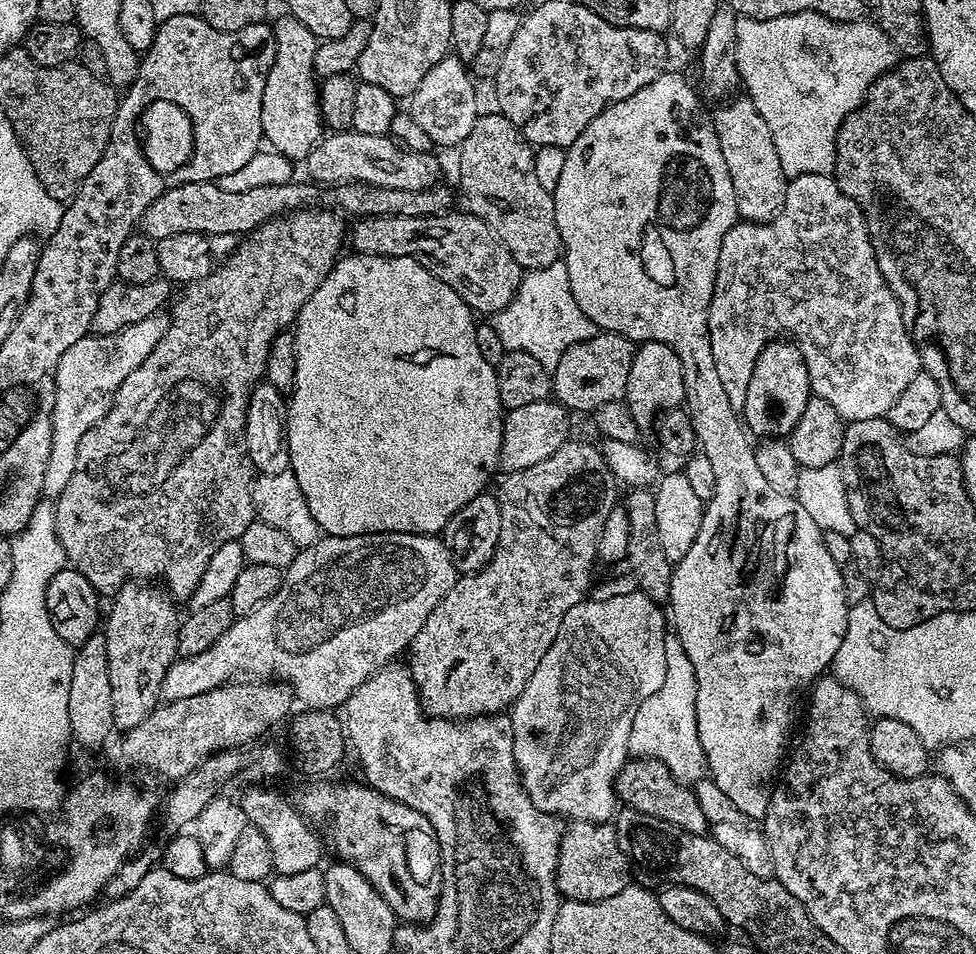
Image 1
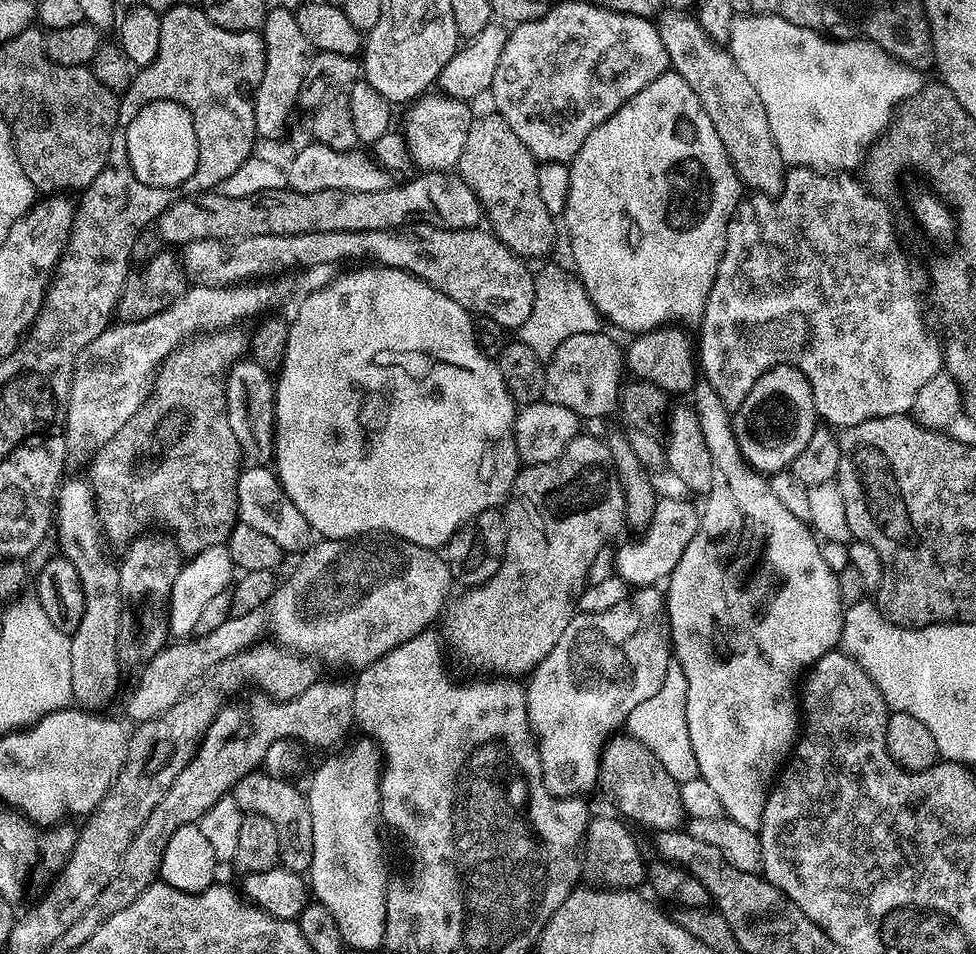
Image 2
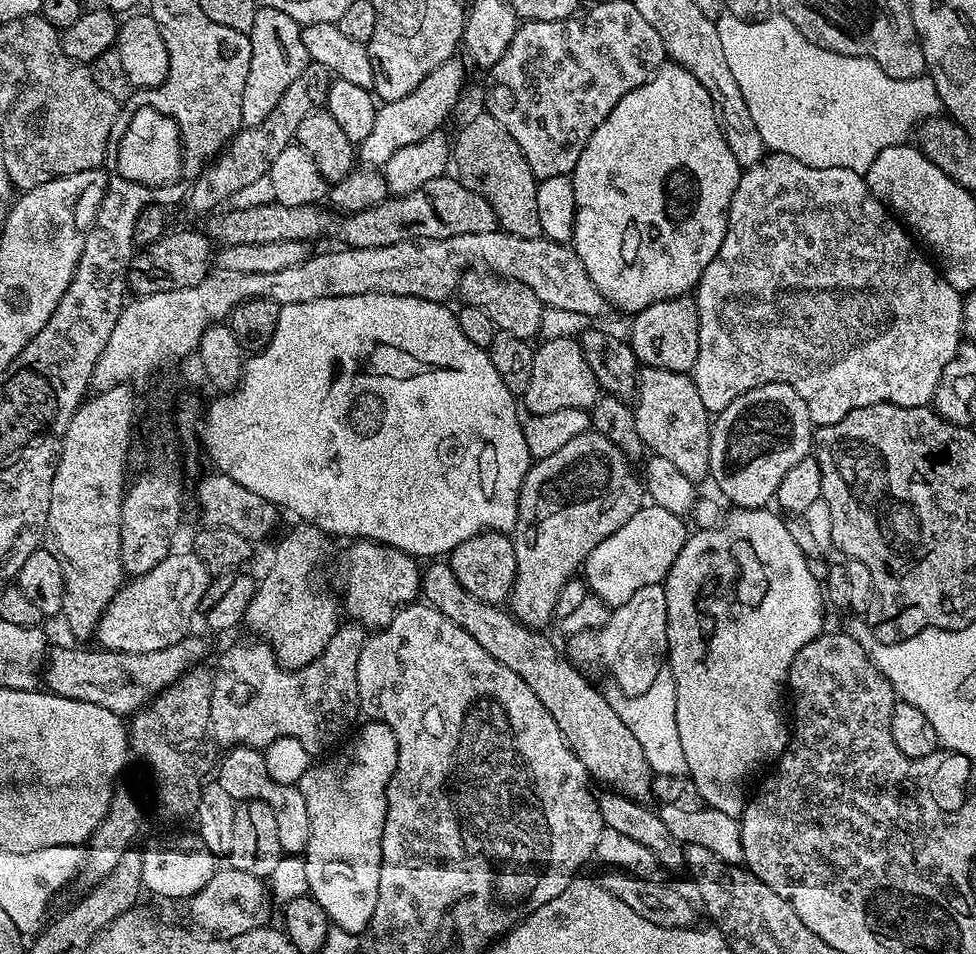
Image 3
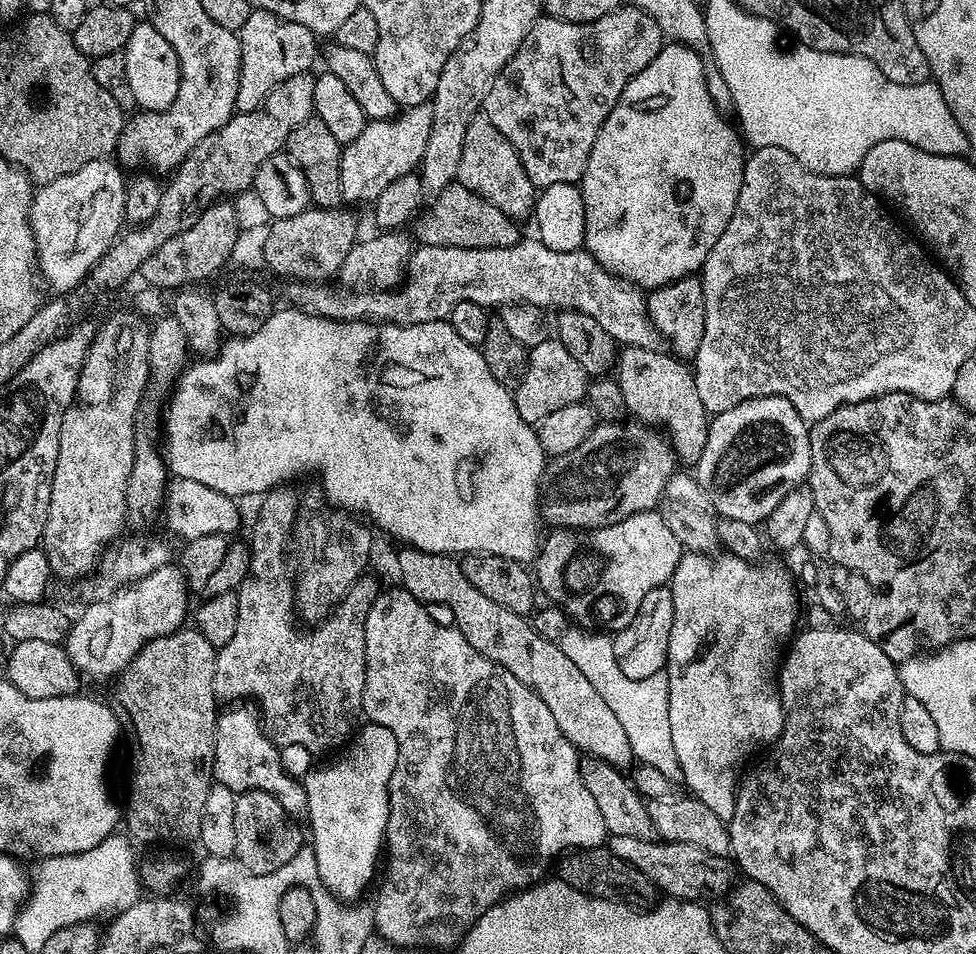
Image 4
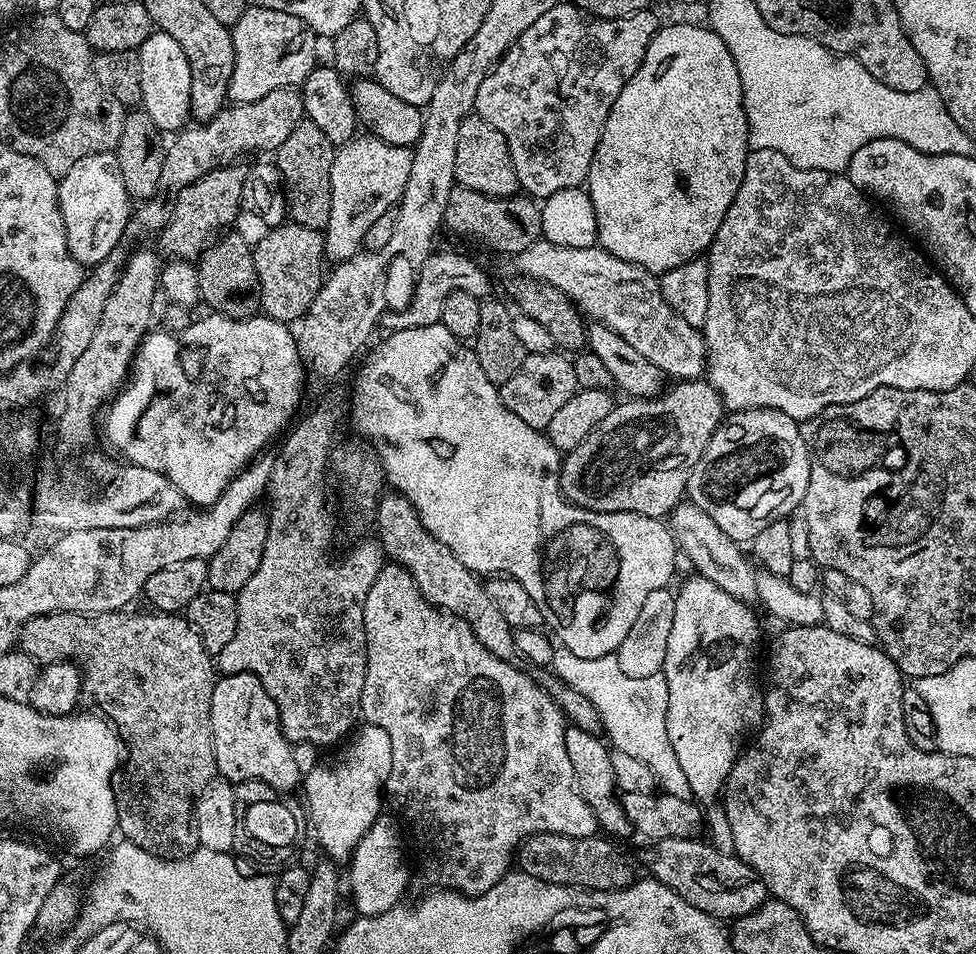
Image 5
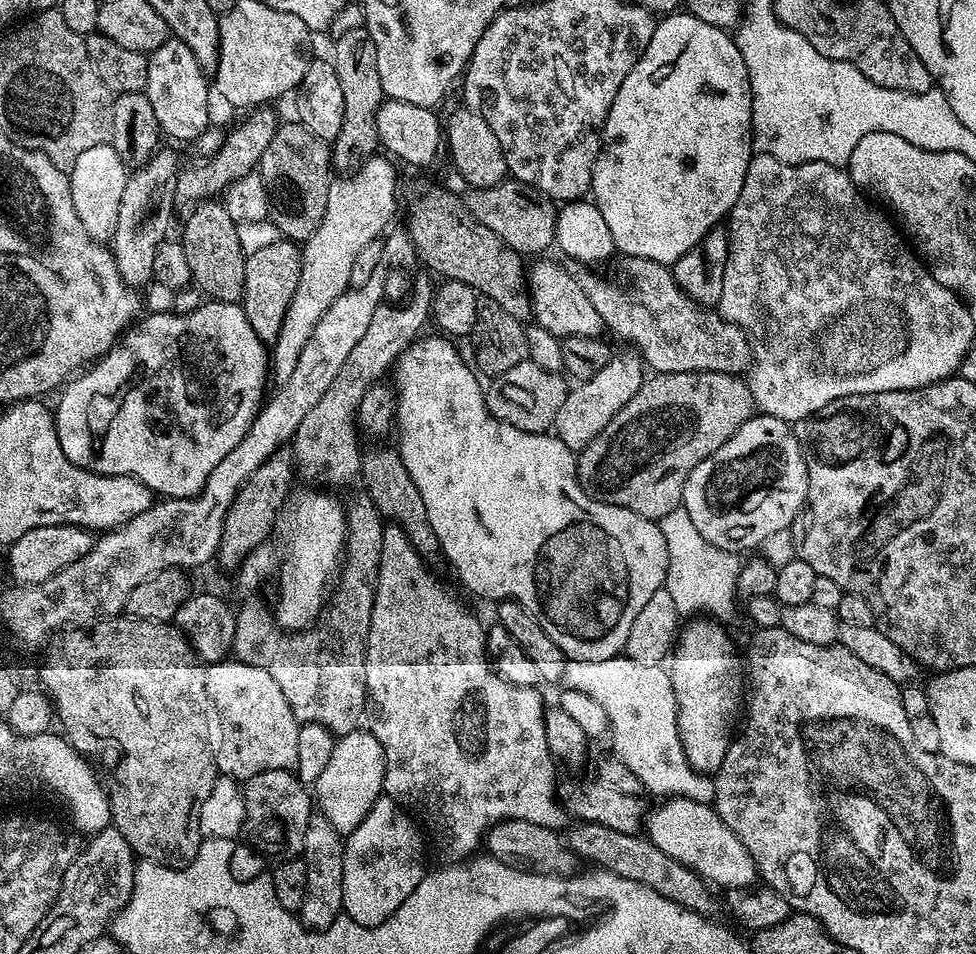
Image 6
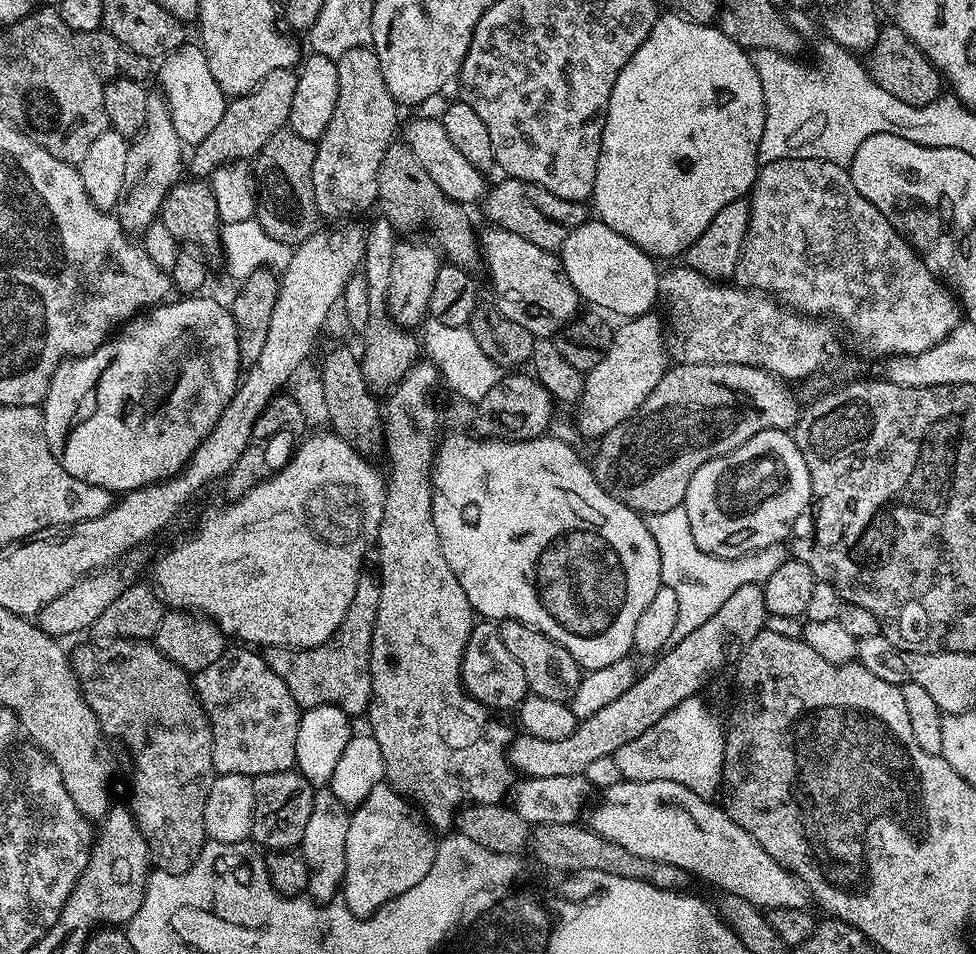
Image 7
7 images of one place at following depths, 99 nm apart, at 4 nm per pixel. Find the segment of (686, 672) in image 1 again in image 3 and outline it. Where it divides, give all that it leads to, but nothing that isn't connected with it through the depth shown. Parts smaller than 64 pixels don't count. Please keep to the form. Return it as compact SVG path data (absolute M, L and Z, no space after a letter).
M661 667L658 678L650 690L627 694L614 688L607 693L607 698L618 714L618 718L630 729L630 734L638 739L642 746L642 754L657 776L683 776L688 771L686 754L682 754L682 741L678 738L678 722L676 721L676 683L672 677L672 669Z

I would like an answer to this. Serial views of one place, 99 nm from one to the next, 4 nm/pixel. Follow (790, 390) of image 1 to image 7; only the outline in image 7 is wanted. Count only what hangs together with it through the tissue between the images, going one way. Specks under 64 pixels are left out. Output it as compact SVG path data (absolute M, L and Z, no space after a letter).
M771 428L754 434L754 438L742 442L742 446L733 452L698 466L698 470L694 470L694 478L690 478L682 506L686 510L686 518L690 518L690 534L694 534L694 542L698 542L706 554L729 560L748 556L766 546L784 544L792 532L792 523L807 508L809 511L812 503L810 470L806 470L806 458L802 458L802 450L798 450L795 435L788 430Z

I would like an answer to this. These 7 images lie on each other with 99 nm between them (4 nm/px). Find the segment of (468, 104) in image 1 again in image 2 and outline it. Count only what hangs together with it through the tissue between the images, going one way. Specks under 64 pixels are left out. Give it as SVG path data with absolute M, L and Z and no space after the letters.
M424 94L411 101L407 105L408 121L402 127L402 135L406 141L407 155L412 155L412 160L420 170L452 170L460 163L460 155L466 142L470 115L468 116L469 105L462 100L455 100L453 96L439 94L440 96L430 96Z

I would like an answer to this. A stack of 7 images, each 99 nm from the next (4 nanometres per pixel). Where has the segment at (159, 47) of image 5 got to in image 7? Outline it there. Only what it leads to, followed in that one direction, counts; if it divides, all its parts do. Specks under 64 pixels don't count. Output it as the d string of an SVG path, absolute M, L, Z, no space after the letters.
M186 42L178 50L174 50L168 56L163 57L158 64L158 76L160 72L160 88L164 101L168 103L170 118L174 122L174 130L178 130L178 138L186 146L194 146L206 138L206 134L214 131L222 119L226 97L224 91L214 82L214 74L210 74L210 65L206 63L206 54L199 43Z

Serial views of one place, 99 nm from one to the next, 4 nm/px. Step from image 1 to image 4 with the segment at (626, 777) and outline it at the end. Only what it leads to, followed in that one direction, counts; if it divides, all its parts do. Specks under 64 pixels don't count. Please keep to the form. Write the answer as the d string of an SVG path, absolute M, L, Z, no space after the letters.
M411 546L399 550L396 568L400 571L399 583L403 588L425 606L448 604L456 619L453 620L454 627L464 635L466 642L470 642L478 654L510 670L510 674L514 674L514 678L518 678L518 682L525 684L531 692L536 692L538 698L550 706L550 714L554 714L558 730L562 730L577 752L602 758L621 770L633 767L630 741L617 715L606 706L605 699L594 690L589 679L566 658L557 641L547 640L525 617L514 614L514 610L506 610L506 606L498 606L498 602L486 598L482 590L474 590L459 559L442 552L423 552Z

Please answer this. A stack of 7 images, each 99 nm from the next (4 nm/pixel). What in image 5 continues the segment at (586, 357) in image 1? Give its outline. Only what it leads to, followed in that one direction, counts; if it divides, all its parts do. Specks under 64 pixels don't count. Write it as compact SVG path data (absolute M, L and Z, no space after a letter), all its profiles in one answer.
M556 350L527 353L522 366L518 366L518 374L499 385L499 390L506 410L518 414L526 426L541 430L547 429L554 413L578 391L571 359Z

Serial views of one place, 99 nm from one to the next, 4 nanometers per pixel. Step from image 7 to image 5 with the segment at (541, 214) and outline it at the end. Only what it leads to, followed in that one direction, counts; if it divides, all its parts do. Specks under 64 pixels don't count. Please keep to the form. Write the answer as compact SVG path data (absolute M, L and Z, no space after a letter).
M461 188L452 189L450 202L446 202L446 214L443 227L449 228L456 236L465 236L468 240L477 240L496 252L519 254L541 239L540 207L533 197L517 194L507 198L478 194L478 190Z

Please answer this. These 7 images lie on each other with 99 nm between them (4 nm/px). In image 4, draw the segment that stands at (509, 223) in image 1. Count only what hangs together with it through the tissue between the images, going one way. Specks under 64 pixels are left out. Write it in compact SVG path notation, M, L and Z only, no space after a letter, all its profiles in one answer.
M477 114L466 126L466 139L462 142L462 158L458 158L458 174L456 180L466 190L486 198L486 202L494 202L502 214L506 214L511 220L524 222L531 217L536 210L536 197L538 189L526 178L526 170L506 134L494 126L487 116Z

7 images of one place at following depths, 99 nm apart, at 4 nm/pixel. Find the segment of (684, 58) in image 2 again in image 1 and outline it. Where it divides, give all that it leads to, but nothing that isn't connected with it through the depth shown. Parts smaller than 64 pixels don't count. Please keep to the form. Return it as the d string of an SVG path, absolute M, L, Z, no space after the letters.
M736 99L721 103L724 105L711 113L718 146L722 146L722 158L726 158L726 170L730 170L730 182L734 186L736 214L744 222L771 220L780 213L790 178L782 170L782 162L778 162L778 150L766 118L758 114L752 100Z

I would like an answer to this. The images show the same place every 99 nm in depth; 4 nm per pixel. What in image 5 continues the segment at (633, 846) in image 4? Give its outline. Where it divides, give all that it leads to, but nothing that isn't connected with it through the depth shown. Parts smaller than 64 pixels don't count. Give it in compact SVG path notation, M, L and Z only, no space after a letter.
M683 836L682 838L662 838L647 845L648 849L644 852L644 864L648 867L647 875L651 879L662 882L678 898L690 902L698 910L702 910L707 916L712 916L721 922L734 922L740 916L750 914L758 910L765 900L769 899L768 888L762 882L762 878L746 862L742 862L740 857L733 854L727 856L722 854L711 843L700 841L700 838Z

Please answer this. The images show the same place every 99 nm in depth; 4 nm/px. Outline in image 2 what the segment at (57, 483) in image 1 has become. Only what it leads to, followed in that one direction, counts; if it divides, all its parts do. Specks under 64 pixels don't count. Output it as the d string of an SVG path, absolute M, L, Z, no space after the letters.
M276 278L231 286L192 286L161 312L141 320L113 323L76 356L66 397L67 431L96 428L97 433L103 434L108 428L119 428L144 403L145 393L140 392L140 387L149 383L154 370L185 338L231 327L235 320L252 316L261 309L261 312L275 309L272 307L291 292L290 281L276 281Z

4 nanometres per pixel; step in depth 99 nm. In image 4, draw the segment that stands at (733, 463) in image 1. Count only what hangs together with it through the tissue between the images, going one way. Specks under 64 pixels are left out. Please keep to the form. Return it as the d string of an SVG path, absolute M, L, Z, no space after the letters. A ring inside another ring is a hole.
M675 42L665 43L660 53L654 58L654 62L650 62L650 66L642 70L642 74L635 76L626 86L626 90L622 90L622 98L614 102L614 110L610 110L606 122L602 122L598 130L598 138L594 138L594 150L590 150L590 162L586 162L584 177L580 179L578 185L586 218L584 248L606 271L613 272L615 276L621 276L631 284L637 284L642 290L661 288L678 278L699 273L704 267L710 250L714 250L714 242L722 238L722 230L726 230L734 214L734 206L738 206L738 190L742 190L746 144L737 125L725 113L718 111L714 98L710 98L706 67L704 68L704 60L700 56L703 55L695 48L687 48L684 44ZM685 551L680 557L678 566L672 570L670 587L674 602L674 622L670 626L670 646L668 647L666 671L669 682L670 742L674 746L674 754L678 754L678 766L684 775L683 787L688 787L685 789L697 800L700 800L702 806L710 806L710 810L714 810L714 814L718 814L718 818L722 818L726 822L734 814L736 789L742 776L742 769L745 767L744 759L751 752L758 751L759 748L765 747L764 749L767 749L775 744L784 729L784 707L780 701L778 669L782 663L782 649L789 637L793 635L792 627L796 624L797 585L794 580L794 585L792 585L791 578L780 568L759 568L758 565L752 564L756 562L751 559L735 554L720 555Z

